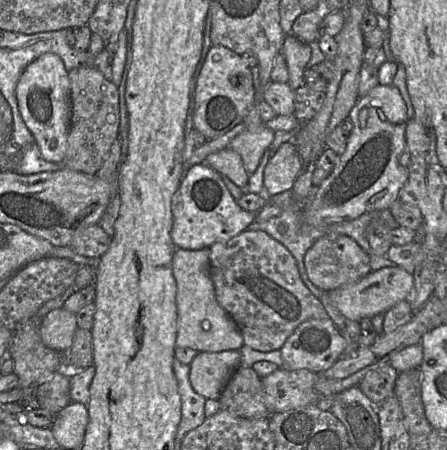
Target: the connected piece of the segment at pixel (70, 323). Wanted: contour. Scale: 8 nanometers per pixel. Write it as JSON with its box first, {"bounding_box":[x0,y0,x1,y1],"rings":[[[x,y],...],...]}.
{"bounding_box":[39,308,76,353],"rings":[[[58,308],[51,310],[42,318],[39,333],[45,346],[58,352],[68,353],[76,330],[76,315]]]}

